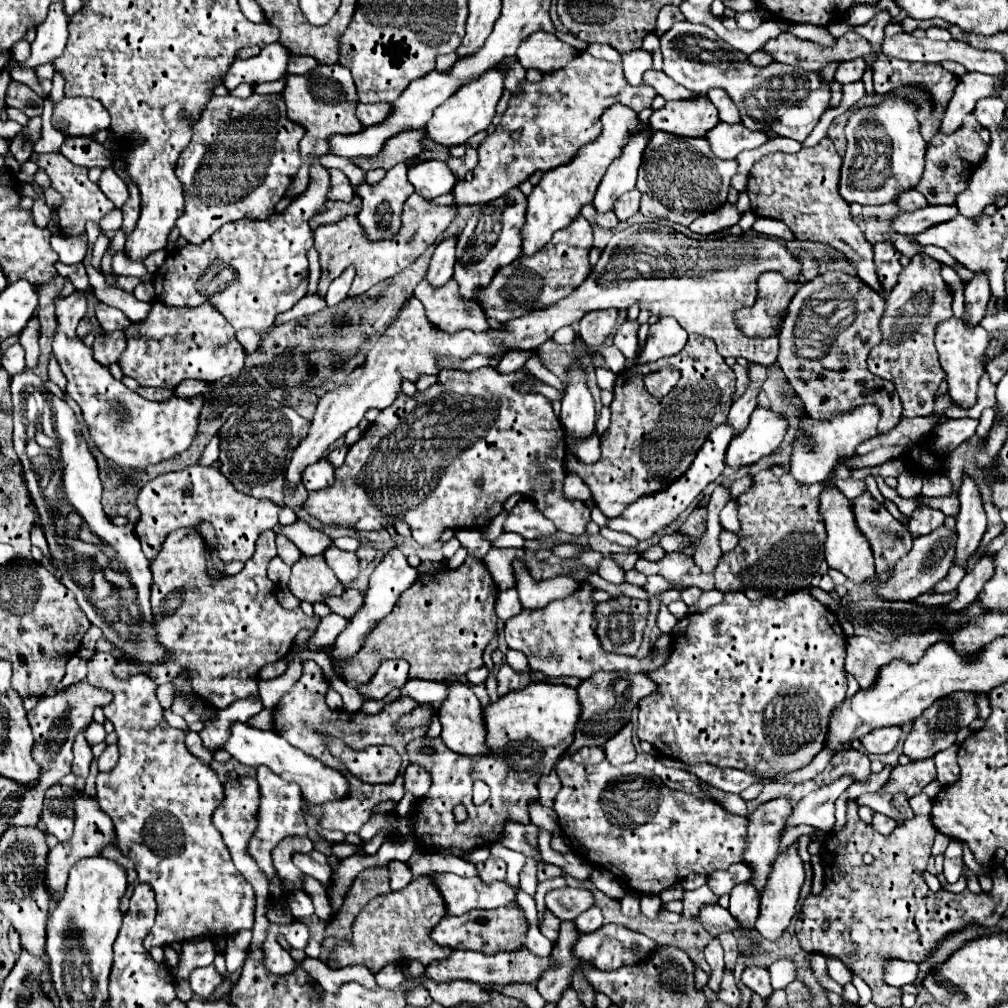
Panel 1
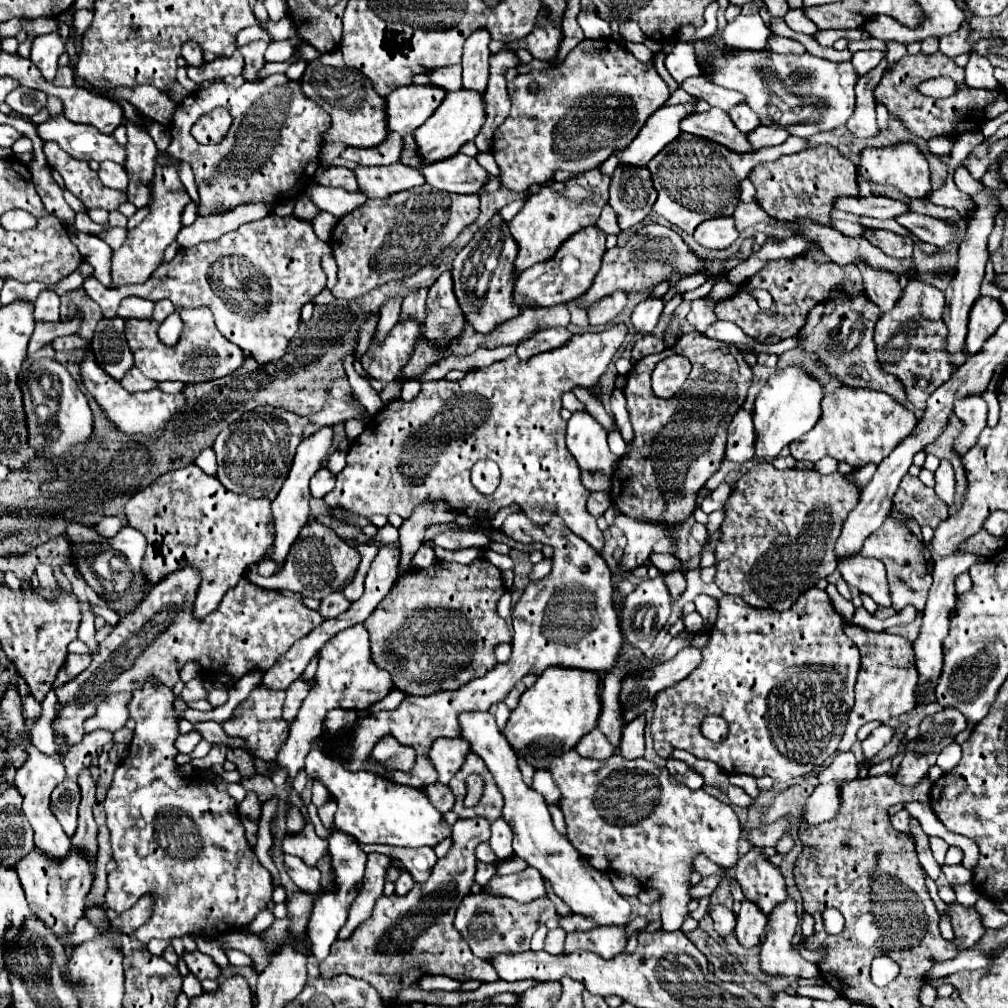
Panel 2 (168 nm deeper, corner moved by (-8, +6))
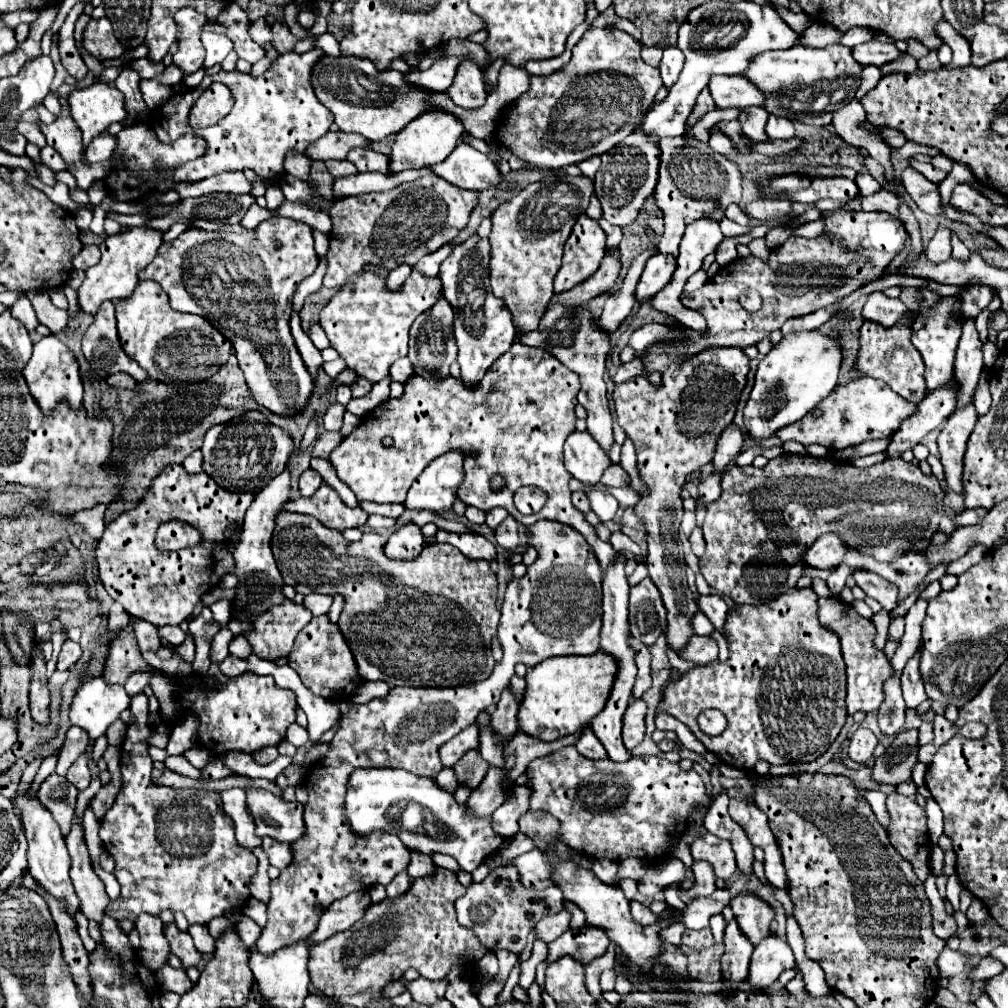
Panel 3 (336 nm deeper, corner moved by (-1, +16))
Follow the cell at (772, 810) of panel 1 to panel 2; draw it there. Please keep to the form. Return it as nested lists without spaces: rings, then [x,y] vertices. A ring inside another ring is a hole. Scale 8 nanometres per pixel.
[[[752,848],[738,860],[736,880],[742,886],[744,898],[754,902],[762,914],[770,916],[770,912],[786,900],[786,886],[780,870],[760,852],[762,848]]]

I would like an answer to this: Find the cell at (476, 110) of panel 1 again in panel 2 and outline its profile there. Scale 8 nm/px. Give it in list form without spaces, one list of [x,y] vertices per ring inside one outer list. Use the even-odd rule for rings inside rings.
[[[456,90],[456,92],[448,92],[444,102],[438,106],[438,110],[430,116],[428,122],[424,122],[416,132],[414,132],[414,140],[418,146],[418,154],[422,158],[424,164],[434,164],[446,158],[452,158],[454,154],[458,154],[458,150],[476,138],[476,134],[480,132],[486,114],[484,114],[484,100],[482,94],[474,94],[470,90]]]

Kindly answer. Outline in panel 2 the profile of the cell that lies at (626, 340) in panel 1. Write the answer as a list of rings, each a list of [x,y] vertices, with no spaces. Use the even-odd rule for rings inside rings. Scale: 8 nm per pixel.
[[[646,298],[636,306],[632,314],[632,324],[636,326],[638,332],[652,332],[654,326],[658,324],[662,310],[664,310],[662,298]]]

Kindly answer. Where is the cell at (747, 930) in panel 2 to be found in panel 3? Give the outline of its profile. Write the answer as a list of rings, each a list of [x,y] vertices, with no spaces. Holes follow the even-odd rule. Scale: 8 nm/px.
[[[733,918],[725,928],[725,954],[721,958],[723,978],[729,982],[741,982],[747,978],[749,958],[753,952],[753,944],[739,932],[739,924]]]

